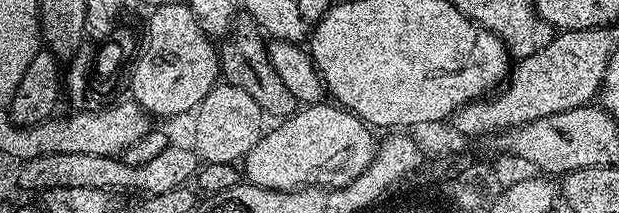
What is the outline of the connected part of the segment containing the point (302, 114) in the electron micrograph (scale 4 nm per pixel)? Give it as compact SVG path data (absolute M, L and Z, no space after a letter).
M335 103L297 108L291 117L273 125L276 126L272 130L269 128L244 157L242 173L249 185L287 193L291 189L309 187L340 189L358 179L378 152L377 138L372 138L373 130L355 113Z

